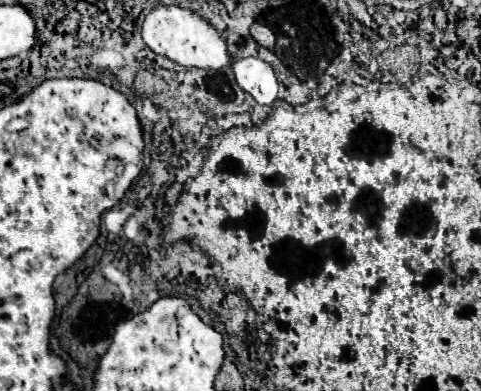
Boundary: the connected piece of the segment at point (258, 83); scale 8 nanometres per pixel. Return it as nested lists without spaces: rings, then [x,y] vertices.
[[[246,57],[246,59],[234,59],[230,63],[238,85],[246,93],[252,95],[260,105],[272,105],[278,95],[278,81],[274,69],[258,59],[258,57]]]

